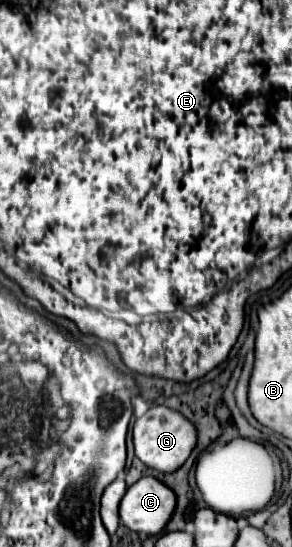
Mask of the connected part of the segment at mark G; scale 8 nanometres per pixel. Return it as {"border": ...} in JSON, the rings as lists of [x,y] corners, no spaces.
{"border":[[[152,406],[142,418],[136,418],[134,422],[134,450],[136,456],[150,468],[156,468],[160,472],[174,472],[178,470],[190,456],[190,452],[196,448],[196,426],[182,416],[180,412],[168,408],[168,406]]]}

